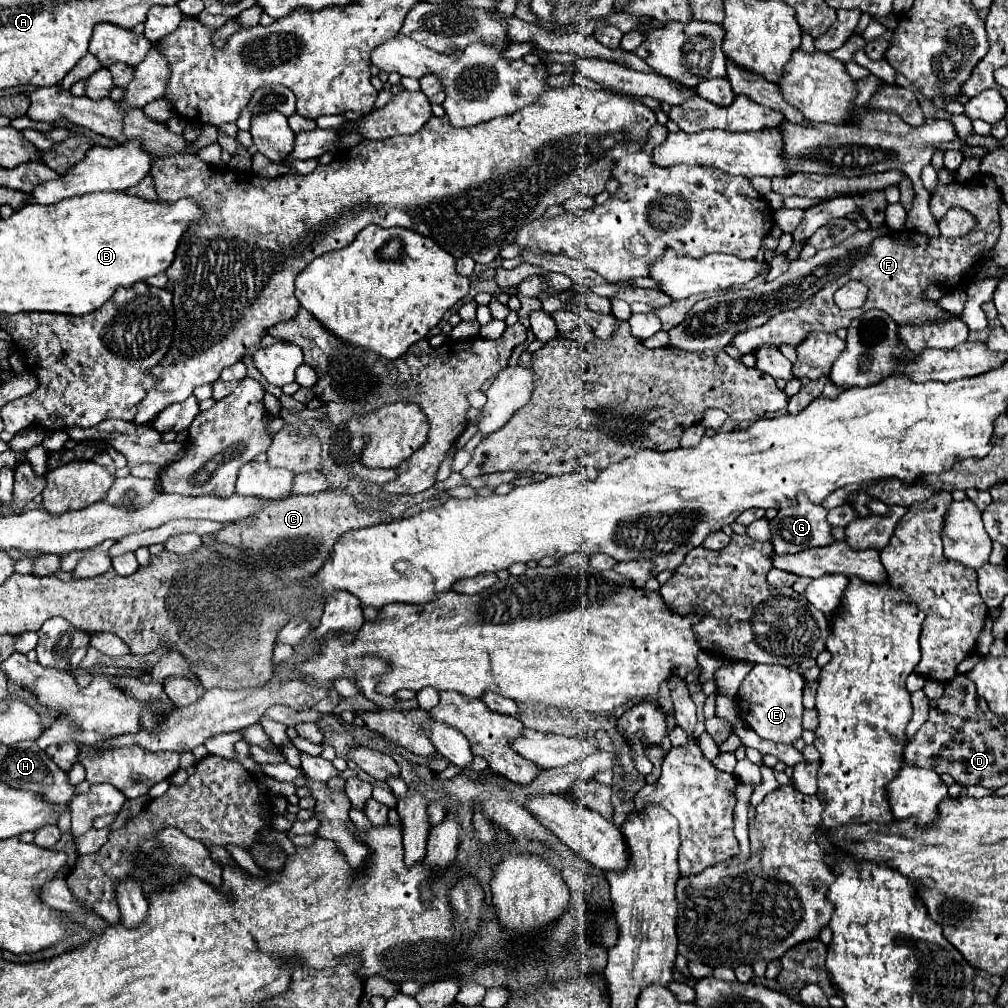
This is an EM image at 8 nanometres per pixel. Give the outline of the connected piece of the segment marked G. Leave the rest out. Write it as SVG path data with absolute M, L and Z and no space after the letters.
M801 500L797 506L779 510L771 520L771 542L775 546L775 554L797 554L813 546L831 544L831 526L825 516L827 510L809 500Z

